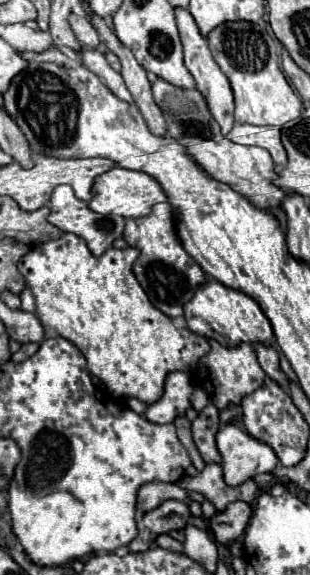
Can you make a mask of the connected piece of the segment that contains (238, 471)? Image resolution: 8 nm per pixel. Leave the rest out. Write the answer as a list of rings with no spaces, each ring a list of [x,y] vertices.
[[[226,424],[218,432],[216,444],[222,454],[224,480],[230,486],[238,486],[256,474],[272,472],[278,464],[276,452],[266,442],[256,440],[234,424]]]

